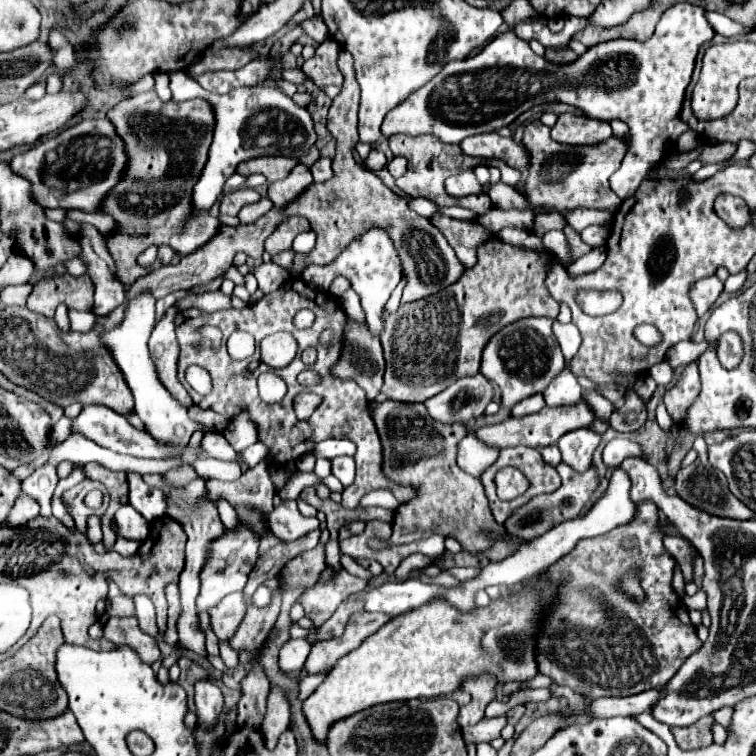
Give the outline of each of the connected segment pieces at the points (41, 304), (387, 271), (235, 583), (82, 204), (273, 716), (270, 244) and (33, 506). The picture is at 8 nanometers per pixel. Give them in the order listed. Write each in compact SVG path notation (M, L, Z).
M53 274L39 278L27 298L27 308L53 318L55 308L65 302L67 308L89 312L93 308L93 282L87 274L75 278L71 274Z
M369 230L361 238L351 242L351 246L347 246L333 264L329 264L329 266L309 266L301 274L301 278L305 282L309 282L309 286L313 286L315 290L327 292L329 284L339 274L347 276L349 282L351 282L351 288L359 294L361 306L363 306L365 316L367 316L369 332L373 336L381 336L383 334L381 310L383 310L385 302L389 300L391 292L395 290L395 286L401 282L401 262L397 258L397 252L393 250L393 244L389 242L389 236L383 230Z
M241 526L237 532L225 530L225 534L217 542L213 542L213 558L209 558L209 566L205 566L205 570L201 572L201 598L197 598L198 613L217 606L228 594L245 588L247 576L257 560L257 548L259 536L247 526Z
M107 118L81 120L29 150L17 152L11 160L11 170L31 182L31 194L35 202L41 202L41 208L77 208L83 212L97 210L101 198L105 198L105 190L113 188L123 168L125 152Z
M273 688L267 698L267 714L263 720L263 740L269 750L275 748L281 732L289 728L289 702L279 688Z
M301 216L285 218L285 220L277 226L277 230L265 240L265 250L267 250L269 254L277 254L277 252L281 252L281 250L291 248L295 236L297 236L299 232L307 230L307 228L309 228L307 218L301 218Z
M21 492L19 498L15 500L15 506L11 508L5 526L9 528L23 528L27 526L31 520L35 520L39 516L39 502L35 498L31 498L29 494Z

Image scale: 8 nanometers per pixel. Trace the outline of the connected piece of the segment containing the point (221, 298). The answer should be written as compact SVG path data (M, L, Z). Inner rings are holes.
M217 290L217 292L205 292L205 294L187 294L177 304L183 310L185 308L199 308L203 312L217 312L217 310L229 308L229 296L225 296L221 290Z

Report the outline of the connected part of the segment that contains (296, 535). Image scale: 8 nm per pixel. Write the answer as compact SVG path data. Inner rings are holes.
M283 502L281 506L277 506L273 510L273 514L269 514L269 522L271 522L273 534L281 542L299 540L305 534L309 534L311 530L319 528L319 520L317 518L305 518L299 512L297 502Z

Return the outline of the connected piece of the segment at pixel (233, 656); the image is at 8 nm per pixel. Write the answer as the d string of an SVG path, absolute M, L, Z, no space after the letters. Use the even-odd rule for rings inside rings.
M229 640L219 642L219 649L220 656L229 669L239 666L239 654L229 646Z

